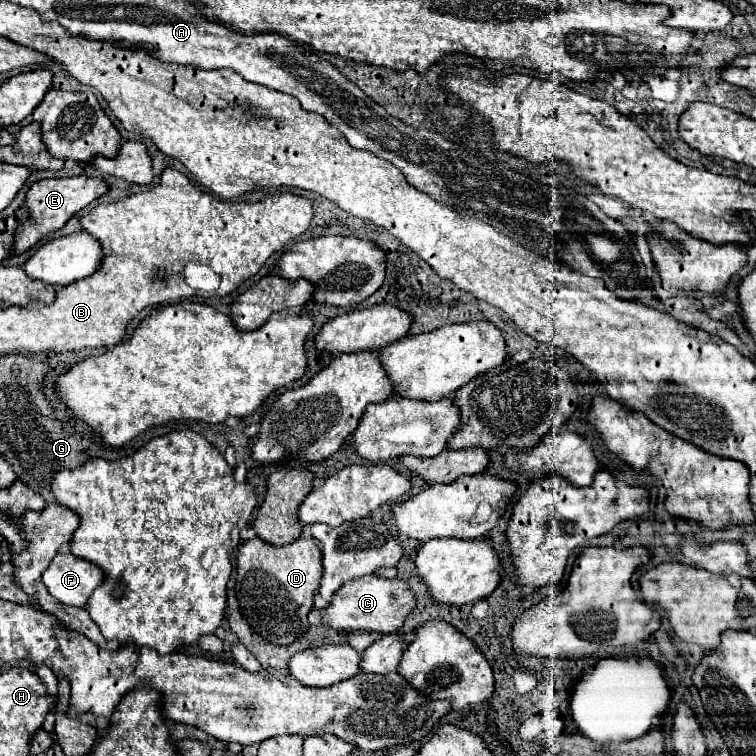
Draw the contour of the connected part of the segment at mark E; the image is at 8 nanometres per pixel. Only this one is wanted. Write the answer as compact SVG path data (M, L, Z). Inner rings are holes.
M67 177L67 179L35 181L25 195L25 205L29 209L29 217L15 231L13 253L21 255L27 249L31 249L37 241L41 241L47 233L61 229L71 219L71 215L75 215L77 211L87 207L91 201L101 197L105 191L107 191L107 185L99 179L93 179L93 177Z

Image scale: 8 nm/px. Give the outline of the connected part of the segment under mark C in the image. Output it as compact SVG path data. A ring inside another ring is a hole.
M367 575L357 581L349 581L341 585L331 603L321 609L321 625L331 627L335 631L375 631L375 633L395 633L401 625L407 613L415 607L415 597L405 587L401 579L383 579L377 575Z

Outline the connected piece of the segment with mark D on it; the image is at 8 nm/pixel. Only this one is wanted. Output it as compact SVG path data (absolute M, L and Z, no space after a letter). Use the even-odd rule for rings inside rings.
M255 537L241 543L237 549L235 591L237 591L241 613L245 621L251 625L251 629L263 639L267 639L269 643L289 645L307 631L307 613L313 607L313 595L317 593L319 579L321 579L321 551L319 551L319 543L311 537L299 537L293 543L283 545L283 547L269 545L261 541L259 537Z

